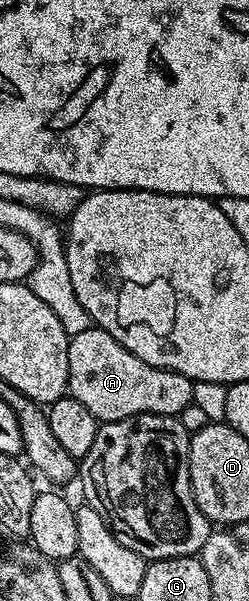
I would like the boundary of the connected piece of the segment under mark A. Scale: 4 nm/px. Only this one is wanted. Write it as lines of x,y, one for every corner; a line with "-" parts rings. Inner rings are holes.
90,328
87,332
79,332
70,337
67,348
67,372
69,373
68,397
79,400
79,404
83,404
83,408
87,408
87,412
91,412
91,416
95,416
98,423
114,422
140,414
180,416
183,408
193,405
193,379
179,372
164,370
139,360
135,352
123,348
123,344
119,344
119,340
115,340
115,336
111,336
105,330

